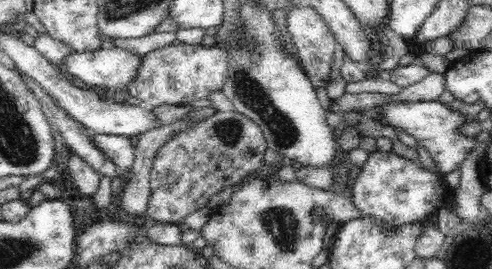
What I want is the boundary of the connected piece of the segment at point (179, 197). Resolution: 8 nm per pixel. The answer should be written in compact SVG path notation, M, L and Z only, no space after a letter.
M218 111L204 121L192 125L184 133L176 135L154 158L150 170L150 197L148 200L148 217L160 223L178 223L193 211L204 207L208 199L224 187L233 187L252 171L260 169L267 143L261 127L251 119L236 111Z

